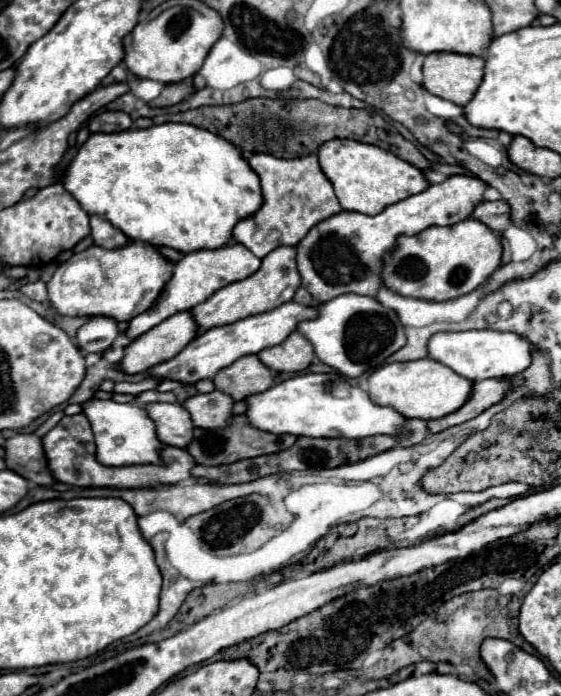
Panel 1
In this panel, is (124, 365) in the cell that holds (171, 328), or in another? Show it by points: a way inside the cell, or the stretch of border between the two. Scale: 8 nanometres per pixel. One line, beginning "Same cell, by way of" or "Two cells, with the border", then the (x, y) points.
Same cell, by way of (152, 338)

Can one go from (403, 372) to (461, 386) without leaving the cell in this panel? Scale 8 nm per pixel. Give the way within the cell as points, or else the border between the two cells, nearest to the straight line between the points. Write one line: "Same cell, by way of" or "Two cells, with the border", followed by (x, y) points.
Same cell, by way of (429, 390)

